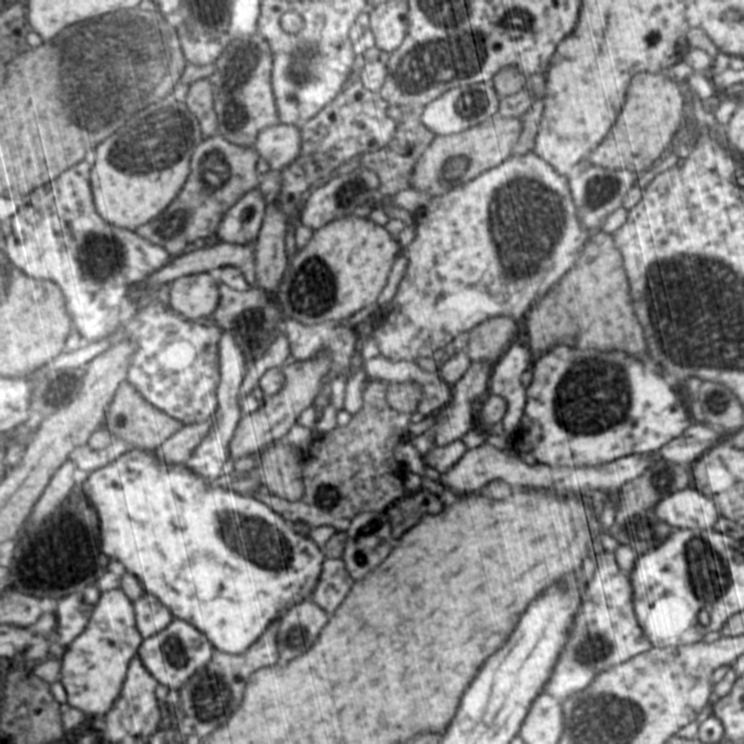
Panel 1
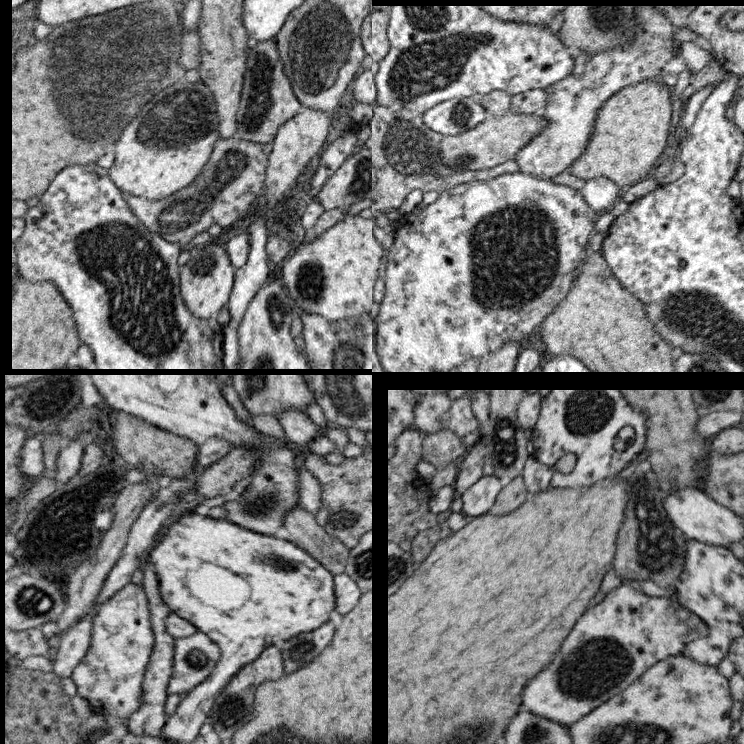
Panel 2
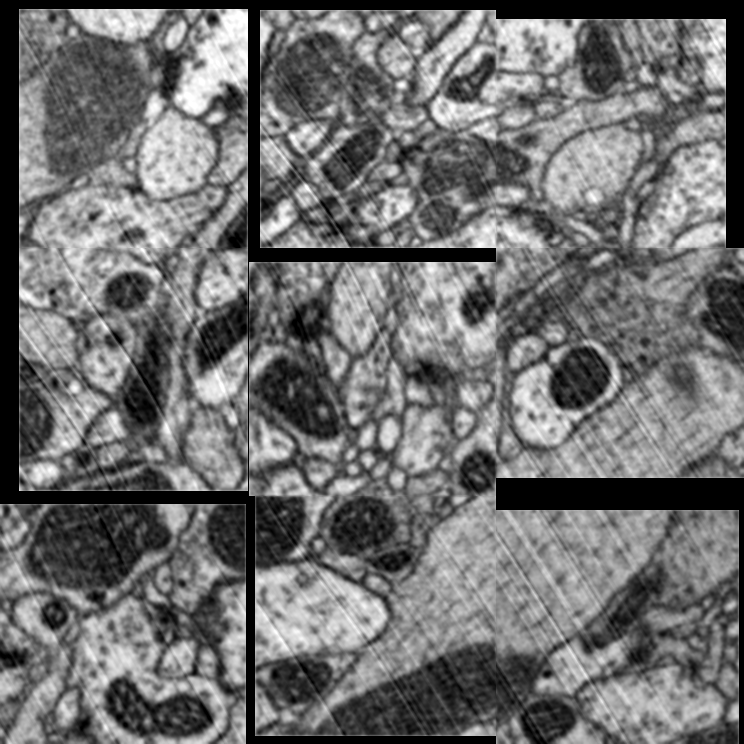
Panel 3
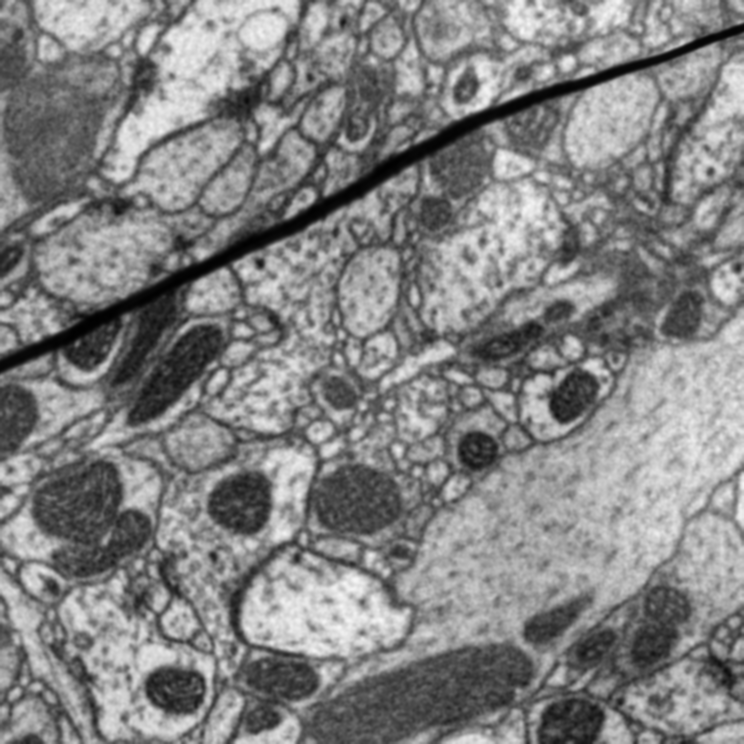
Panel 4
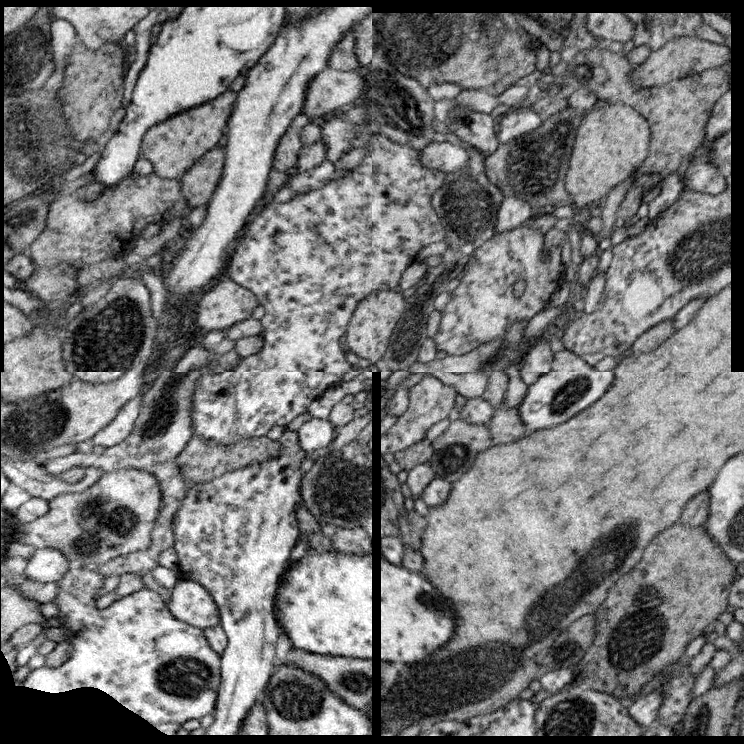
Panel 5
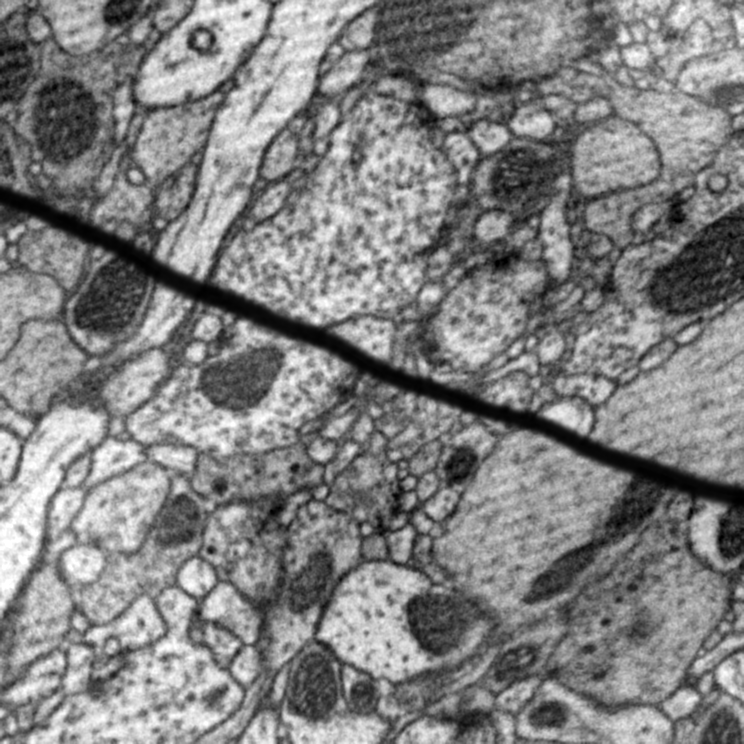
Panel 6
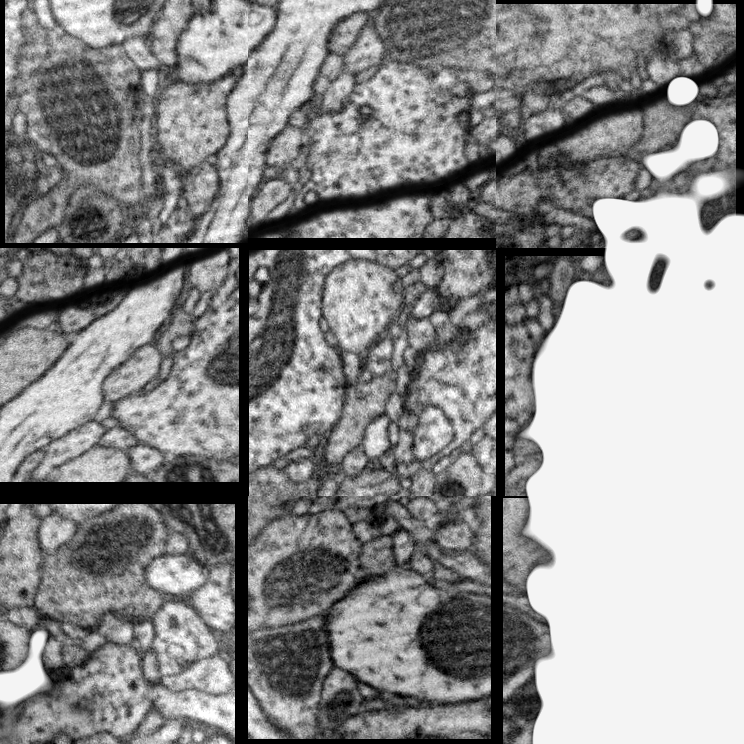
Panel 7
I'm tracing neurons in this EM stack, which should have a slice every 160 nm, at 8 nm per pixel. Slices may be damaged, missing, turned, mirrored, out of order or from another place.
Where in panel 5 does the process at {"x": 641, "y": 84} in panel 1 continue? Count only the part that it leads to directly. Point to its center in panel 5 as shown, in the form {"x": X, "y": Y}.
{"x": 609, "y": 145}

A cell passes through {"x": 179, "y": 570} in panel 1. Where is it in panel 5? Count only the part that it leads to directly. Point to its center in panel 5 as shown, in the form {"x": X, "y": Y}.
{"x": 337, "y": 605}

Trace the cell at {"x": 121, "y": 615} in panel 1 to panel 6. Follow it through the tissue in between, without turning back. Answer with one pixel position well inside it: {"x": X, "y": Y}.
{"x": 167, "y": 698}

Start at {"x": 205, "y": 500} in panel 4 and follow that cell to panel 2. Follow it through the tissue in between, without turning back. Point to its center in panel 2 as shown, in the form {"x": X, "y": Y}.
{"x": 127, "y": 290}

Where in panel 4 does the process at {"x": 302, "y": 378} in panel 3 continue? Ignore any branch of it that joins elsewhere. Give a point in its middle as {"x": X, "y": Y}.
{"x": 336, "y": 388}

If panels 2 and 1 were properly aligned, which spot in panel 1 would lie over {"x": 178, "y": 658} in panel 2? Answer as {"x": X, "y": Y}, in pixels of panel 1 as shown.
{"x": 167, "y": 663}

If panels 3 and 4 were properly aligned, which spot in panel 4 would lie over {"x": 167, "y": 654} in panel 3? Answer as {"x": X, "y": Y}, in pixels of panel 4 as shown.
{"x": 158, "y": 623}

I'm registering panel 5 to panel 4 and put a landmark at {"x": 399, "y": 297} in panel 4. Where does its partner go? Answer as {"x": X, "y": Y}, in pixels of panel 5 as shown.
{"x": 399, "y": 325}

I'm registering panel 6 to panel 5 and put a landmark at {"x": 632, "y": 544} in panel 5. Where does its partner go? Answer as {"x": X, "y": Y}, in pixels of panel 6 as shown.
{"x": 637, "y": 529}

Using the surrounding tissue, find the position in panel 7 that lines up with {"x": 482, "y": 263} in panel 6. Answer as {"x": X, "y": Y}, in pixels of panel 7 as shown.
{"x": 482, "y": 197}

